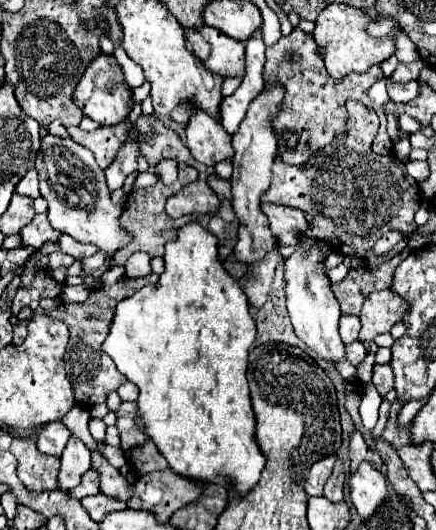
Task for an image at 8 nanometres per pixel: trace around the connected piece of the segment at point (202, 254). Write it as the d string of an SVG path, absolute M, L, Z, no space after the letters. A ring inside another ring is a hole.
M189 223L179 231L179 237L175 241L165 245L165 273L159 277L159 283L135 291L135 295L123 299L117 305L117 313L115 313L111 331L109 331L109 335L103 343L103 351L113 359L117 371L123 373L127 377L127 381L137 385L137 389L139 389L137 415L143 423L143 431L157 445L159 453L167 459L171 471L177 473L177 475L183 475L185 479L201 483L201 485L217 485L217 483L225 481L225 487L231 489L239 497L245 497L257 485L261 471L267 463L267 459L265 459L265 455L259 449L259 443L255 439L255 413L253 413L253 407L251 407L249 385L247 385L247 377L245 377L247 357L249 357L249 349L251 349L253 341L255 341L255 319L251 317L251 309L249 309L249 303L247 303L247 297L245 297L241 285L227 275L221 261L217 259L217 239L215 239L215 235L211 235L199 223Z

